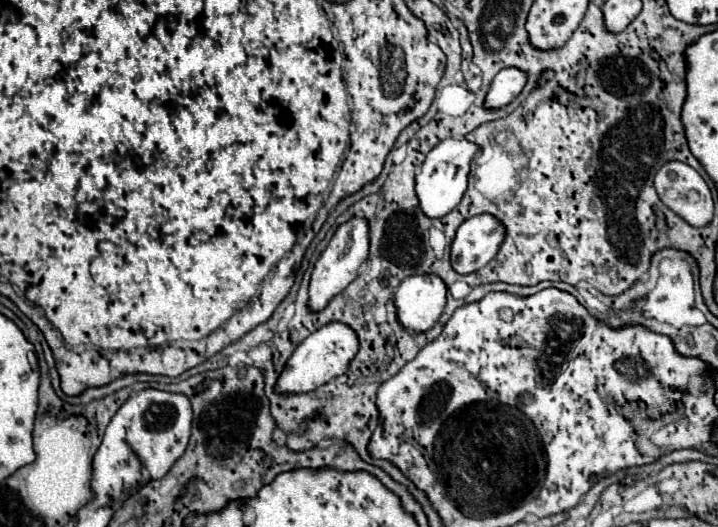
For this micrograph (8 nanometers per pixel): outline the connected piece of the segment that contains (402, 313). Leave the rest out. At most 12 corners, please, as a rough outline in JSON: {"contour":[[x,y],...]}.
{"contour":[[435,274],[409,276],[395,292],[399,322],[427,332],[447,286]]}

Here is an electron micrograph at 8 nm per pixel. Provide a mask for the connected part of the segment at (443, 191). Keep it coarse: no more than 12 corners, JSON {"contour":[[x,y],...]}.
{"contour":[[439,142],[417,174],[429,218],[449,214],[467,190],[479,144]]}

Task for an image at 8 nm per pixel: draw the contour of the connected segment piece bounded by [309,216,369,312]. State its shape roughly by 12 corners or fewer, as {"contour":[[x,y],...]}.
{"contour":[[369,222],[335,230],[313,268],[309,308],[323,310],[369,256]]}

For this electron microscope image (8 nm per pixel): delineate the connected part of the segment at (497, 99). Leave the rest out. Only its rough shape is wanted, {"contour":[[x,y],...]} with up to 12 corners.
{"contour":[[503,68],[485,98],[505,108],[527,84],[519,68]]}

